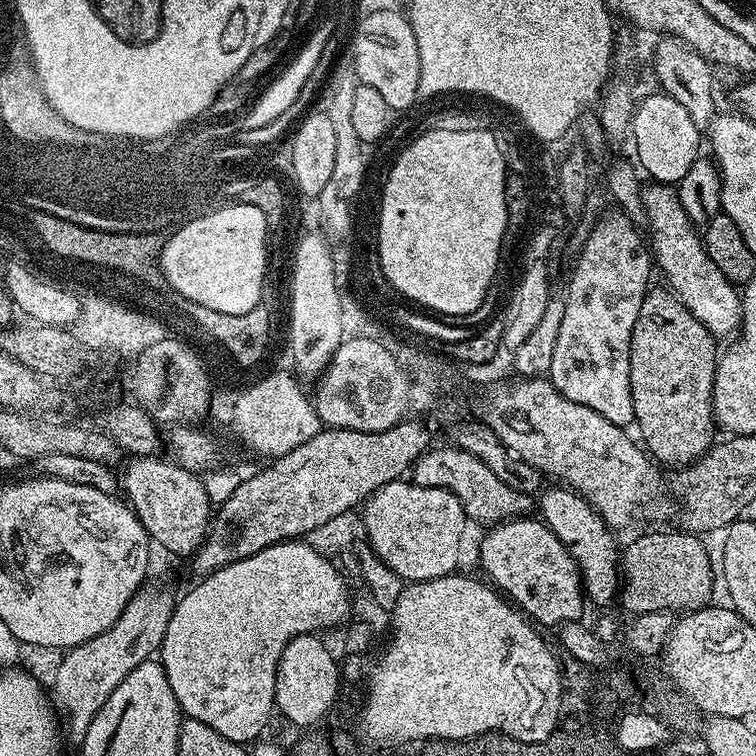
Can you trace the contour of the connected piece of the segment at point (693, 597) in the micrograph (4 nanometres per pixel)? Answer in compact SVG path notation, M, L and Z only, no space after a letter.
M675 530L676 532L648 532L632 540L622 548L622 583L618 597L619 607L629 608L629 613L670 612L687 614L709 607L712 587L717 587L718 576L712 573L712 556L699 535Z

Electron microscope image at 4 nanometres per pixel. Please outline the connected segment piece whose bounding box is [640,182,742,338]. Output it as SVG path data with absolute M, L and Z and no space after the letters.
M652 182L641 191L640 200L643 204L643 215L648 218L648 228L652 231L650 248L654 253L654 262L664 274L667 287L676 293L685 306L710 330L710 334L717 338L731 337L739 333L740 313L742 311L742 296L737 285L731 284L714 266L710 254L706 254L704 241L697 225L682 210L682 202L678 198L676 188L670 184Z

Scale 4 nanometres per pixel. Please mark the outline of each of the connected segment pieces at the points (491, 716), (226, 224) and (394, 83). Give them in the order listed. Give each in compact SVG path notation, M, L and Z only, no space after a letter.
M460 575L412 582L399 589L396 640L372 679L372 700L368 700L368 712L364 712L364 724L368 724L368 732L372 732L372 736L380 736L383 740L404 740L404 736L420 736L420 732L432 732L432 736L468 736L468 732L480 732L480 728L491 728L492 725L508 728L508 732L512 732L513 737L520 736L520 740L540 740L540 736L544 736L544 660L550 644L540 637L541 629L491 585L484 585L472 576Z
M235 206L232 210L218 207L208 220L196 220L188 229L169 245L166 260L159 262L159 271L168 279L168 288L177 292L183 299L210 307L211 310L223 310L242 314L243 308L249 308L250 298L256 297L258 270L264 264L264 252L270 247L270 231L267 218L257 208Z
M376 8L366 13L352 36L352 66L360 70L364 80L384 92L389 104L397 107L408 104L416 90L416 75L420 69L415 41L412 21L403 11L395 12L392 8Z

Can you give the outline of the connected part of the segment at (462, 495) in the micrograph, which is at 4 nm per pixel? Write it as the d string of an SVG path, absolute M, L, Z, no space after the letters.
M455 446L448 448L429 447L427 452L416 459L411 465L410 479L418 486L430 486L431 488L445 488L450 490L462 502L464 515L469 521L483 526L495 526L506 520L518 520L529 515L533 511L534 500L527 492L519 492L502 482L486 462L474 458L474 454L466 454L466 450Z

